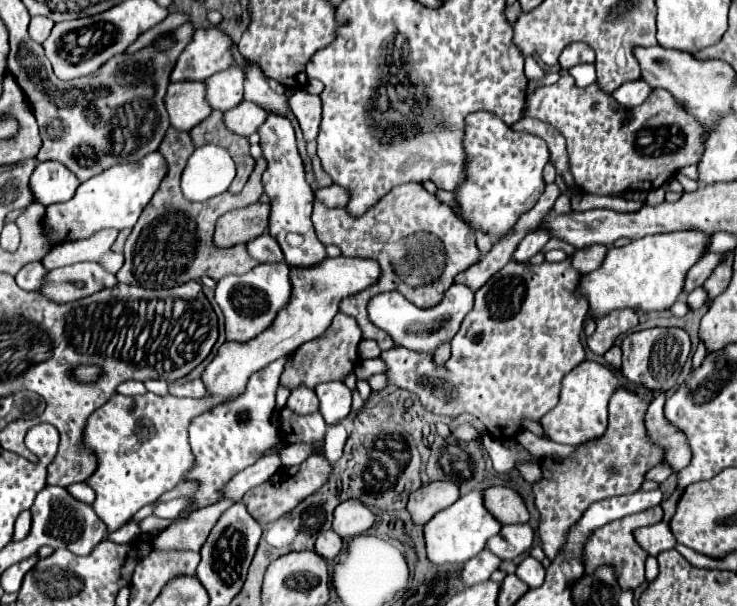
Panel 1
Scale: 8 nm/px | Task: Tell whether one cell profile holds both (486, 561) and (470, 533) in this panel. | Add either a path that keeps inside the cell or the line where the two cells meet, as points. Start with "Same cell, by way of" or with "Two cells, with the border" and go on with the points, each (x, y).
Two cells, with the border (463, 565), (467, 561), (469, 561), (469, 559), (472, 559), (473, 557), (479, 555), (479, 553), (481, 553), (481, 551), (484, 551), (486, 548)

